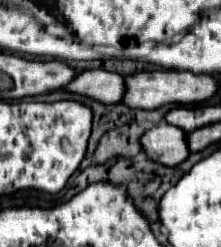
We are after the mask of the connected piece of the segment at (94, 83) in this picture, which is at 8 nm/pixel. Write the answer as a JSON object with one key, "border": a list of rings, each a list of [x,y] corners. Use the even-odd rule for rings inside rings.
{"border":[[[94,68],[94,70],[78,72],[64,90],[94,98],[102,104],[118,104],[124,96],[126,86],[120,74],[108,72],[104,68]]]}

